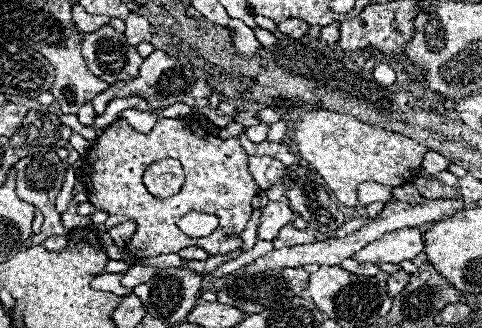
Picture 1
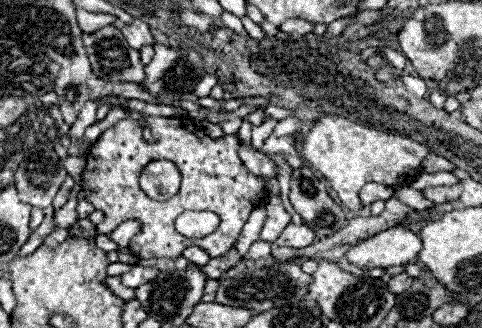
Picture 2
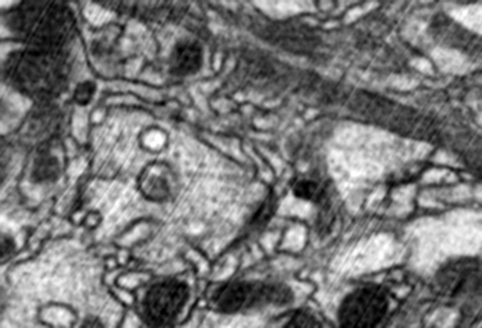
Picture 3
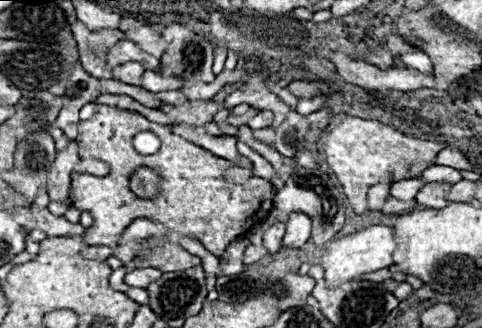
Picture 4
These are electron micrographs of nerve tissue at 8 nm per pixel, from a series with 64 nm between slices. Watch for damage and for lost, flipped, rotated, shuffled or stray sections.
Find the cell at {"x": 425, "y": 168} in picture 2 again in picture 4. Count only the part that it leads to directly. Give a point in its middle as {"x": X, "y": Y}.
{"x": 454, "y": 158}

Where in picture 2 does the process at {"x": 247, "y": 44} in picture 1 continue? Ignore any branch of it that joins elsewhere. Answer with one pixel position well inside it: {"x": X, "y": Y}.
{"x": 234, "y": 22}

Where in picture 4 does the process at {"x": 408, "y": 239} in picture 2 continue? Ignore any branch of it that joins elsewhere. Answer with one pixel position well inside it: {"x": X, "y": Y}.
{"x": 372, "y": 249}

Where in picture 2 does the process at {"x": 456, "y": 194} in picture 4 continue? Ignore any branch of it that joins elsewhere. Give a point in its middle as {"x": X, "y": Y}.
{"x": 440, "y": 195}

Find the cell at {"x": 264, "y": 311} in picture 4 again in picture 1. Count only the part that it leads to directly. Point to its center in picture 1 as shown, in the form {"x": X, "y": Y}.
{"x": 209, "y": 315}

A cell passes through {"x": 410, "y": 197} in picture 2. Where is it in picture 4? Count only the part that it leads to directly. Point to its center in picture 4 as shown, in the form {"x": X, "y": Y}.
{"x": 435, "y": 194}

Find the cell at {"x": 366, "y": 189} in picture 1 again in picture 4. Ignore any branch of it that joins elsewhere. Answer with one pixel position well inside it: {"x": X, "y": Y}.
{"x": 378, "y": 196}

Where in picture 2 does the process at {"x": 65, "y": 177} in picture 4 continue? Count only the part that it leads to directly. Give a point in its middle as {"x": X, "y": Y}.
{"x": 75, "y": 165}

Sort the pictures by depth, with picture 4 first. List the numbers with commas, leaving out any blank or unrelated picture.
4, 3, 2, 1

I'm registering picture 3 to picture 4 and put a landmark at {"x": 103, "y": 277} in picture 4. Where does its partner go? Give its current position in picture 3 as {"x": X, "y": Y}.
{"x": 98, "y": 278}

